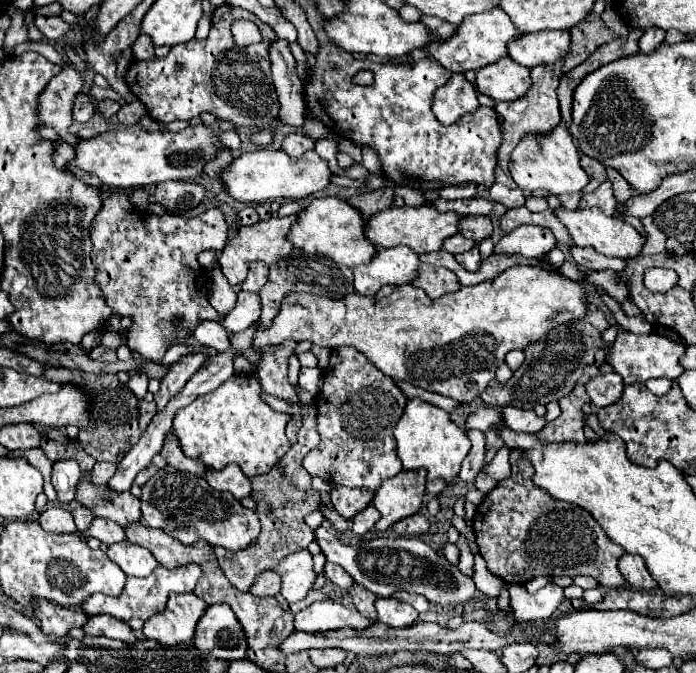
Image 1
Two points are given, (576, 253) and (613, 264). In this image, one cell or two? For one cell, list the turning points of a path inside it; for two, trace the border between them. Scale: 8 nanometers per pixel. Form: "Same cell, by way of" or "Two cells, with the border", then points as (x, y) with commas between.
Same cell, by way of (595, 257)

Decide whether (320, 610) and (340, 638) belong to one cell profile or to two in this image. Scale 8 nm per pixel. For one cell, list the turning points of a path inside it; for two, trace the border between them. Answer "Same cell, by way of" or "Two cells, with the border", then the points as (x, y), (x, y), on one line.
Two cells, with the border (296, 630), (304, 631), (305, 633), (320, 633), (347, 627), (365, 629), (365, 627), (369, 627), (373, 623)

